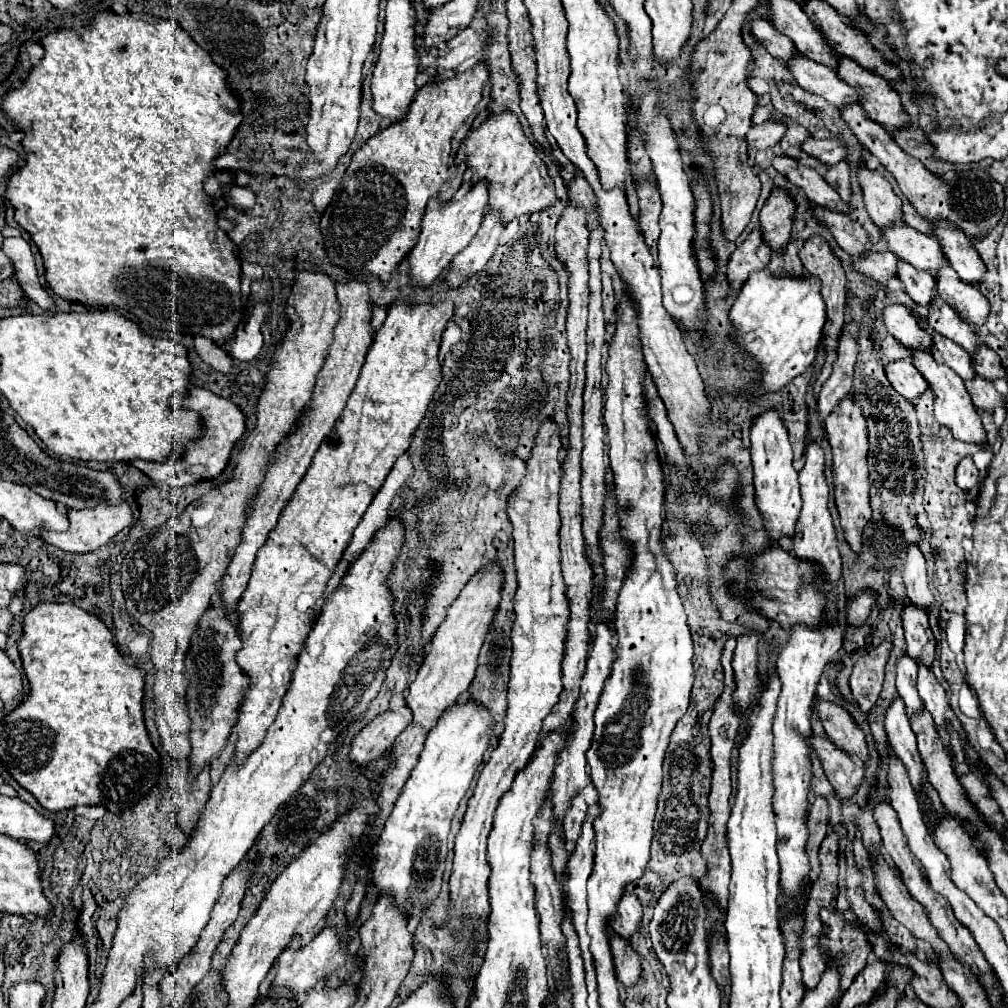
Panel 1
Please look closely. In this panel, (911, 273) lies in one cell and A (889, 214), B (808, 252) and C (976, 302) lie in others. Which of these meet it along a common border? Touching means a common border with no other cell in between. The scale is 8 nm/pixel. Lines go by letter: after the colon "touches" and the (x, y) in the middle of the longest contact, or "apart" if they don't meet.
A: apart
B: apart
C: touches (934, 283)

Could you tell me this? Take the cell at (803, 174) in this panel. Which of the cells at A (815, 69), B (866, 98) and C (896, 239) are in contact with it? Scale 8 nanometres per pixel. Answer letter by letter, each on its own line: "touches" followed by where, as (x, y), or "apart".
A: apart
B: apart
C: apart

